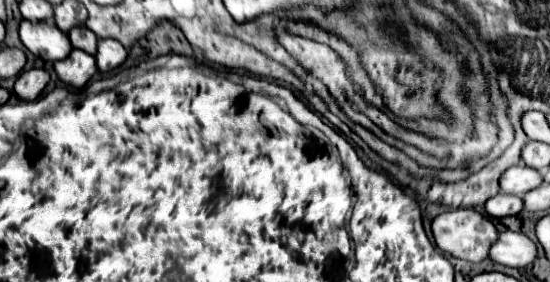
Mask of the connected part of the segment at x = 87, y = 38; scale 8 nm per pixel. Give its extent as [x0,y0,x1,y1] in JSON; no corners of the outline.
[68,25,98,55]

